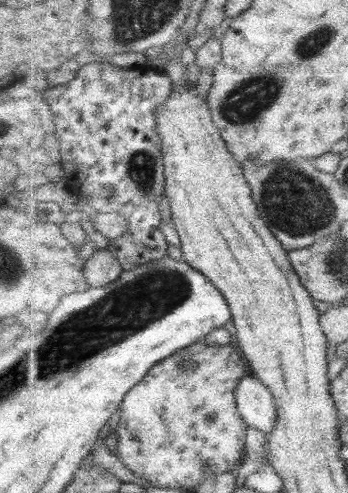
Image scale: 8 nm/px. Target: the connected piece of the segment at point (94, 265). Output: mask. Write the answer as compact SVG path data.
M108 249L97 250L84 265L90 288L109 286L124 273L121 262Z

